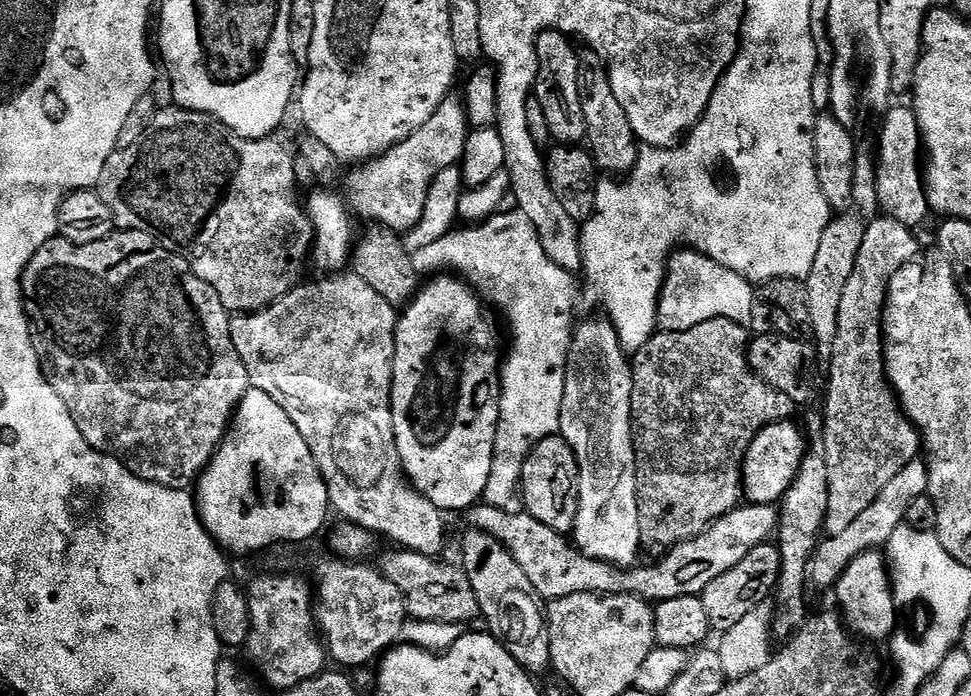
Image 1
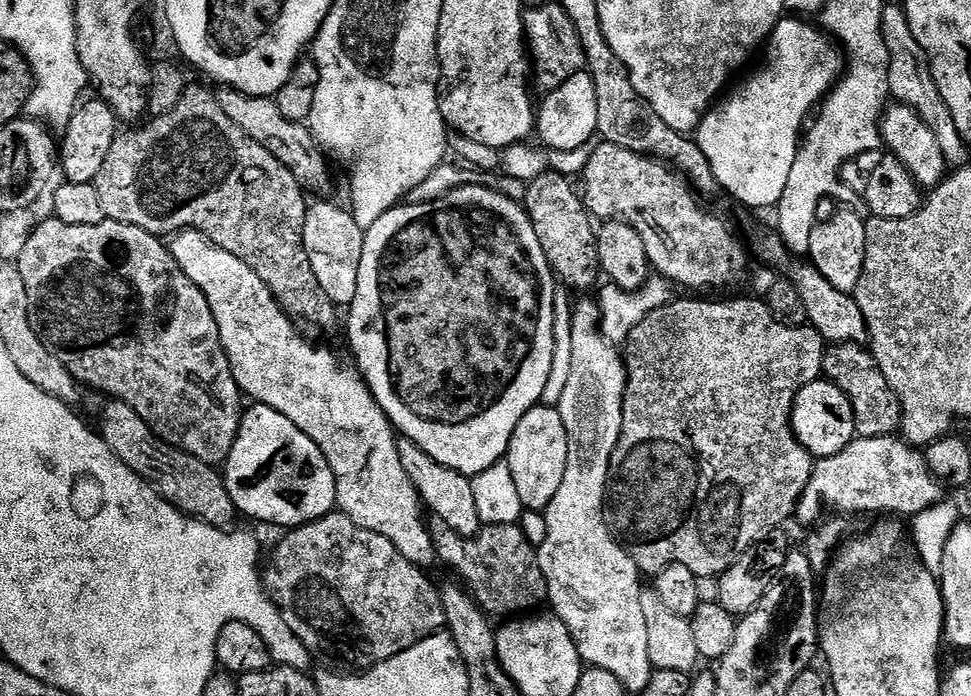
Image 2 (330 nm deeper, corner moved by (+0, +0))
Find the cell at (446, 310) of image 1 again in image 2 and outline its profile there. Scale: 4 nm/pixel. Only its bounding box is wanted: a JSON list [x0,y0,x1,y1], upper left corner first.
[346,182,558,478]

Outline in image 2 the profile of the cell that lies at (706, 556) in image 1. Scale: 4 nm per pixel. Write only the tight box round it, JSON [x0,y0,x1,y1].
[795,434,945,526]

